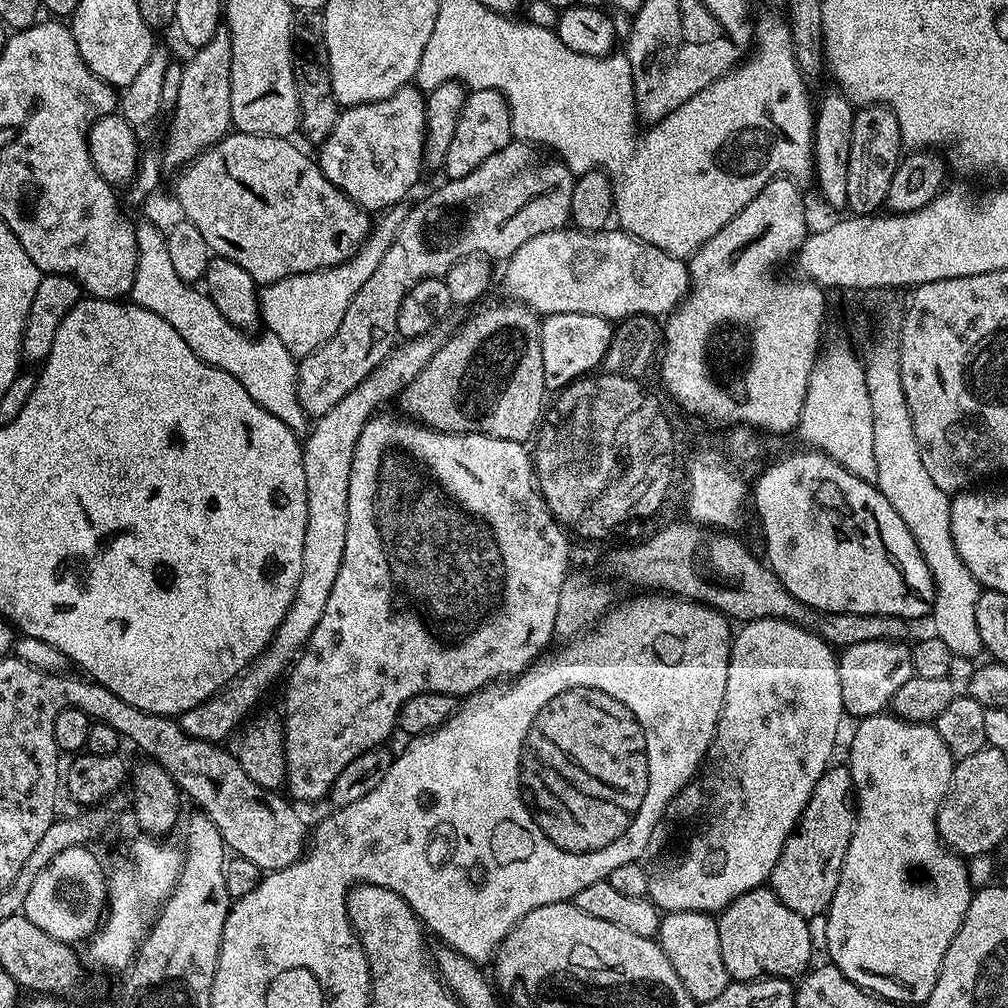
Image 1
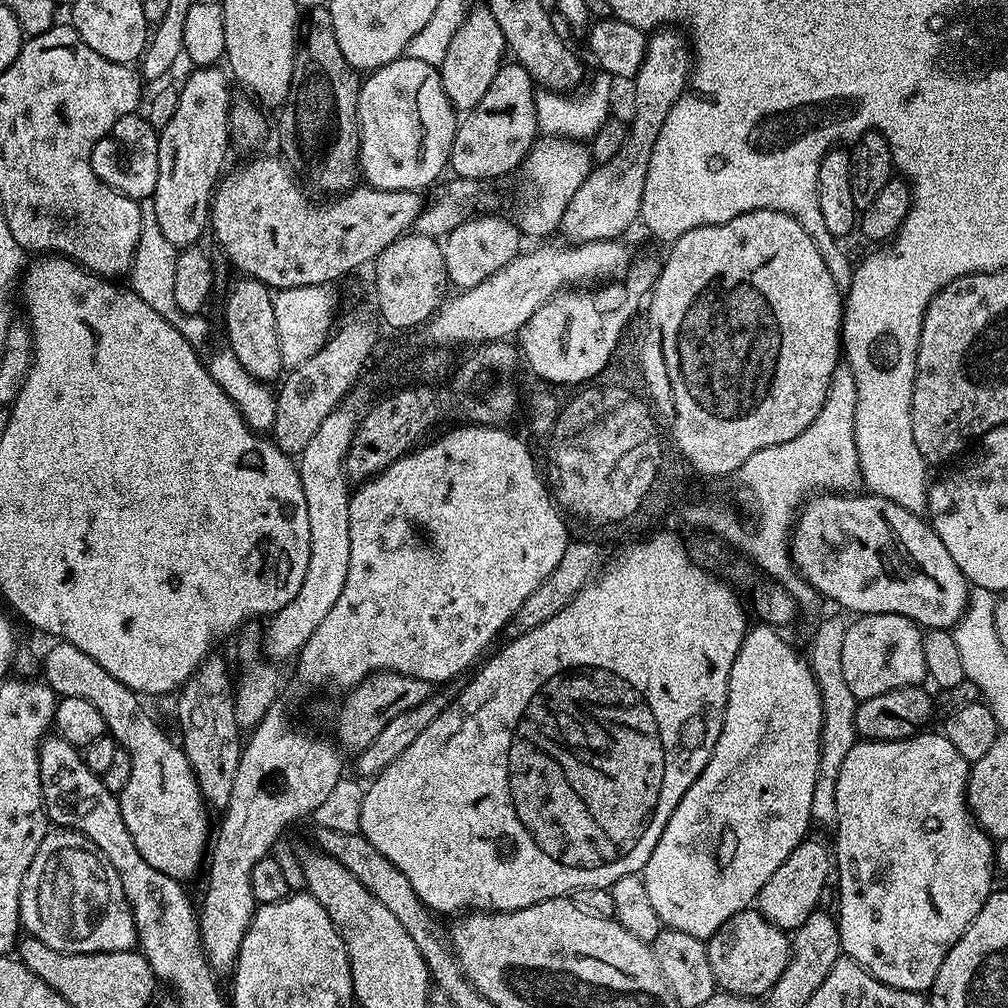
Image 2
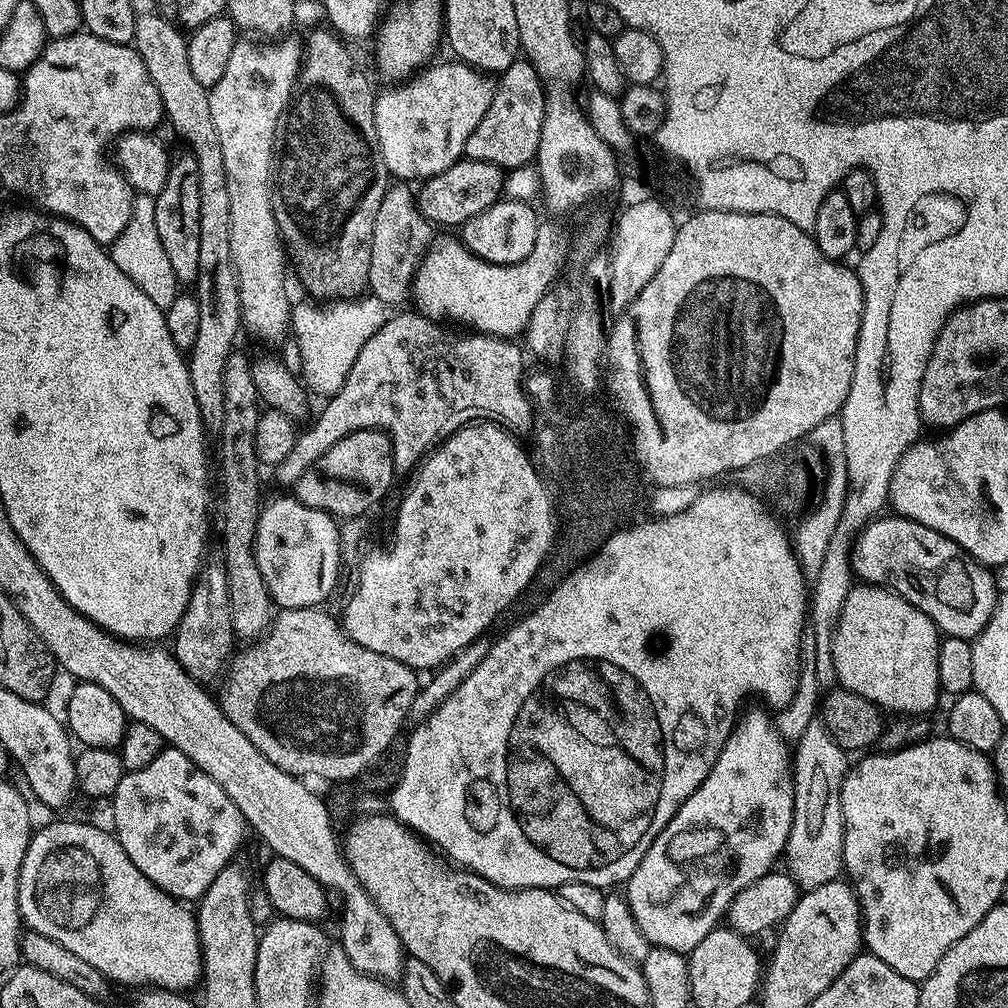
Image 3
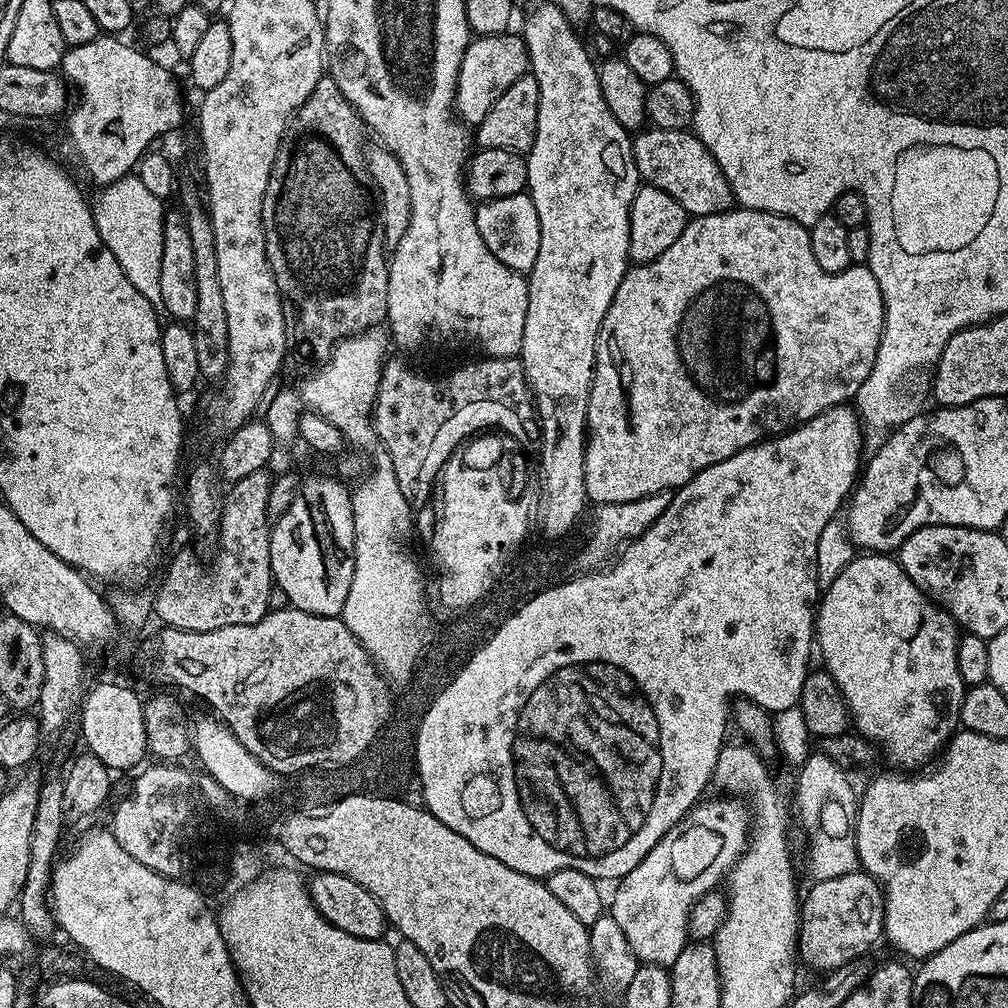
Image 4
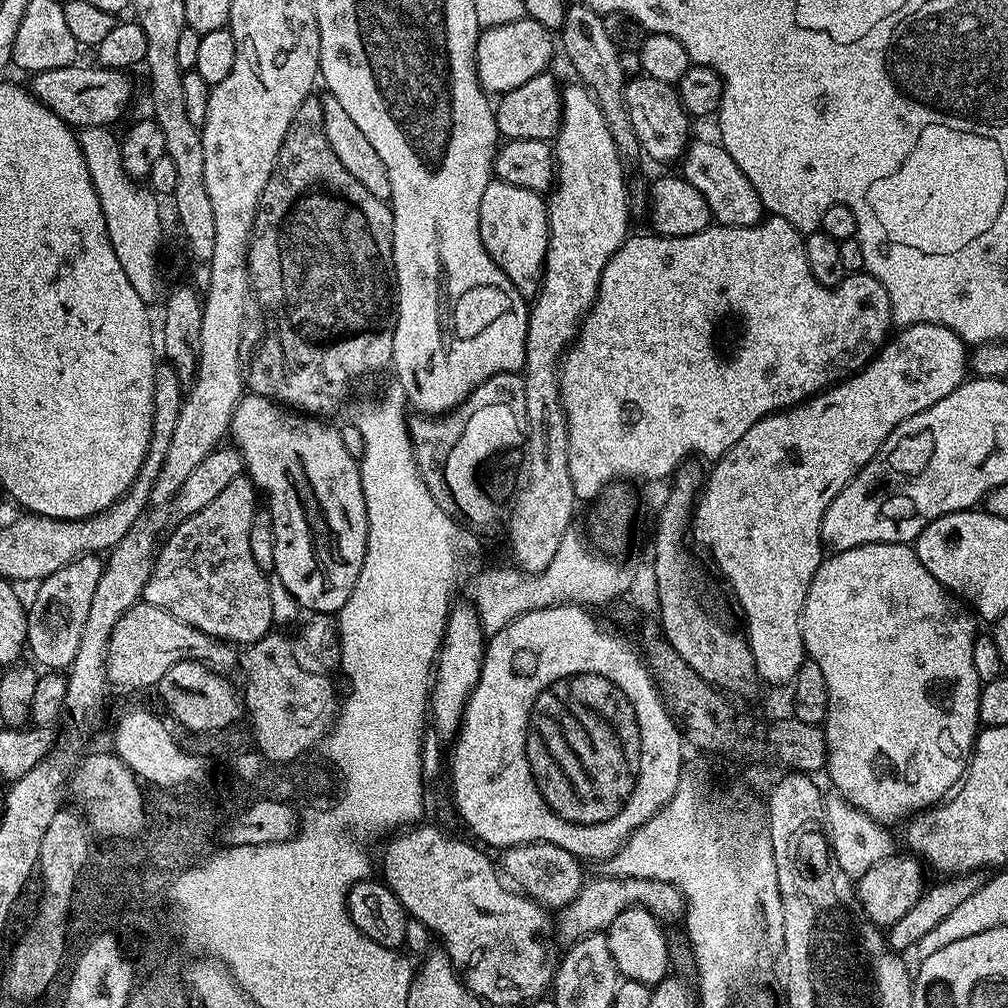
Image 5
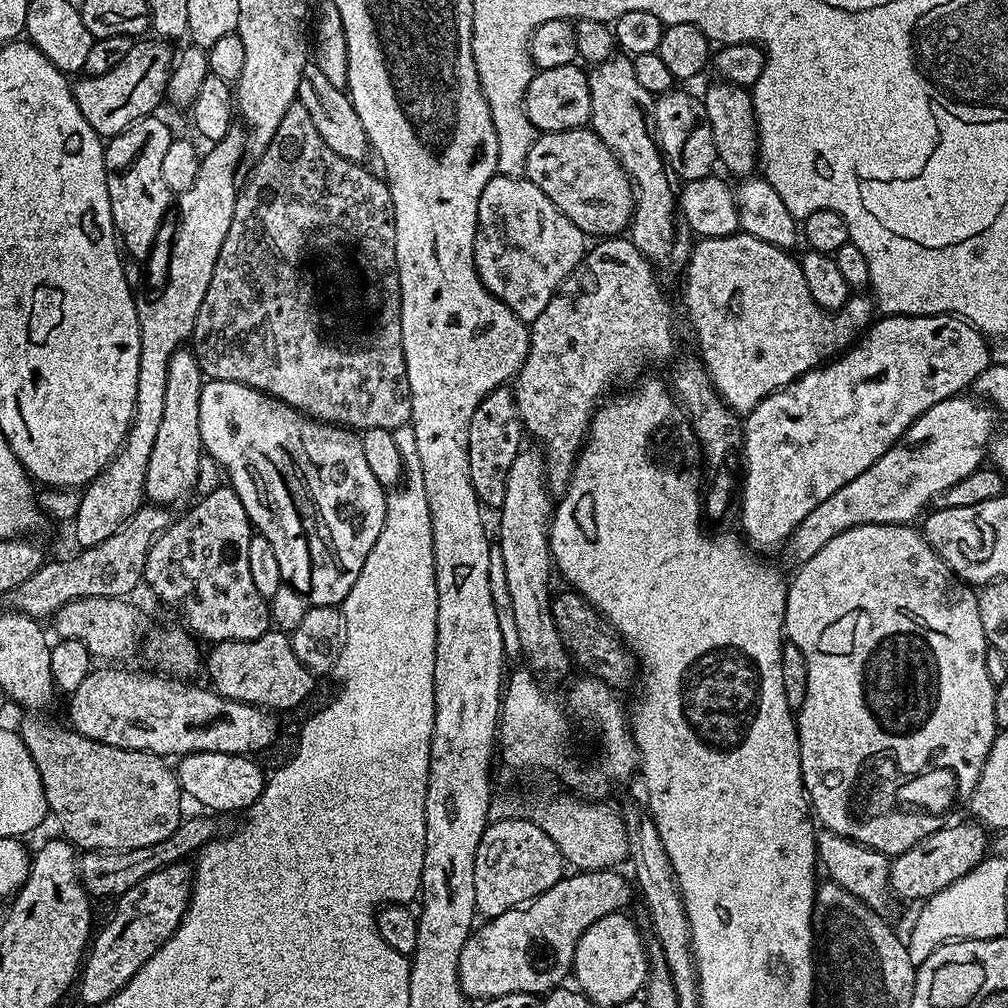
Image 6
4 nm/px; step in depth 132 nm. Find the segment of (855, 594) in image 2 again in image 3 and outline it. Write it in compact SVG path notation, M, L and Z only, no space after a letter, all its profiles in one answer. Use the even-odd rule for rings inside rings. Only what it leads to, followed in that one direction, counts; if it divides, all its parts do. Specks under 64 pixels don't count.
M884 514L864 527L852 549L852 570L857 581L887 586L906 598L906 602L918 606L918 610L931 618L944 636L957 636L971 641L986 626L996 605L998 587L996 588L996 580L988 573L991 571L985 565L962 551L958 542L938 534L938 530L930 530L930 526L908 520L905 516Z

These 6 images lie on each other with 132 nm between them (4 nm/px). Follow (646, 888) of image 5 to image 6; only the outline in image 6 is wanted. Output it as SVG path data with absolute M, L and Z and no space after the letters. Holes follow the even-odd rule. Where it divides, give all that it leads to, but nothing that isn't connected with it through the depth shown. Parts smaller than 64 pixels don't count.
M580 870L572 874L576 876L565 875L557 884L550 886L550 890L529 903L506 910L506 914L501 916L491 917L484 925L481 923L469 936L466 946L462 946L462 954L458 958L458 978L464 995L473 1001L483 1002L515 992L528 992L531 996L539 997L561 987L572 972L574 954L582 934L586 934L586 930L590 930L598 918L627 909L628 899L632 894L634 896L633 885L629 881L628 885L618 873L616 870Z

